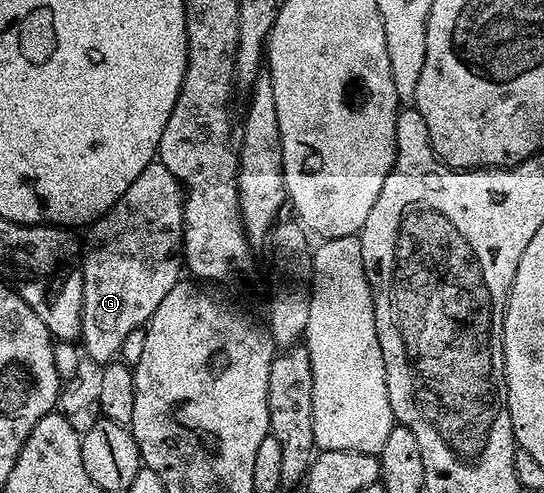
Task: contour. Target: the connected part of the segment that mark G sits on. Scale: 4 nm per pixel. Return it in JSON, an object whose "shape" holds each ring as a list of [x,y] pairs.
{"shape":[[[152,162],[137,174],[133,186],[121,194],[117,203],[90,225],[91,233],[87,244],[82,245],[82,267],[84,278],[83,334],[81,348],[86,359],[96,360],[99,366],[106,366],[116,359],[123,343],[150,320],[153,310],[161,306],[165,294],[178,284],[183,263],[183,191],[182,184],[165,166]]]}

